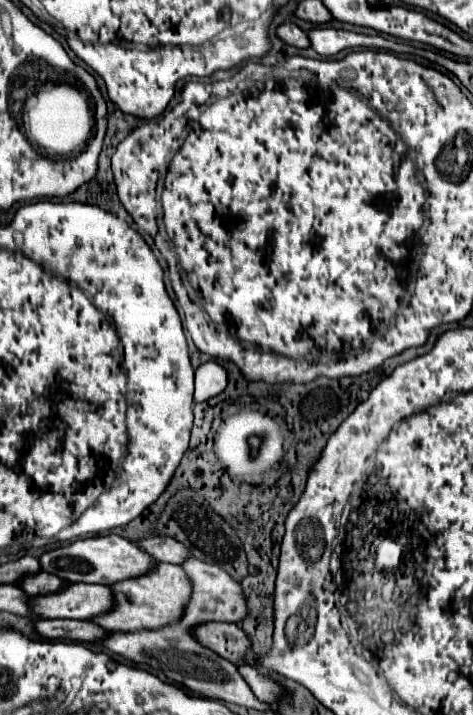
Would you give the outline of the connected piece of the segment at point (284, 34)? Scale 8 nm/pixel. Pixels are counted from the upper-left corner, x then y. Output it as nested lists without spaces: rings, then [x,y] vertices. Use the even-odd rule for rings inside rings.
[[[281,24],[281,26],[277,28],[277,36],[279,36],[285,44],[295,46],[295,48],[307,48],[307,46],[309,46],[307,34],[305,34],[301,28],[297,28],[295,24]]]

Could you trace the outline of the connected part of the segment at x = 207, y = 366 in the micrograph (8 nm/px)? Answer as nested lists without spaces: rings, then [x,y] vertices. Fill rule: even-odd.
[[[205,362],[195,370],[195,404],[207,402],[209,398],[223,392],[227,386],[227,372],[217,362]]]

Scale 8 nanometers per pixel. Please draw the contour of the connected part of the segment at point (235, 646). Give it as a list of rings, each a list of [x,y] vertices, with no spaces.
[[[233,622],[197,624],[197,628],[193,628],[193,636],[197,636],[199,644],[205,644],[205,648],[217,652],[219,656],[227,658],[237,666],[243,664],[245,654],[251,648],[245,632],[239,628],[239,624]]]

